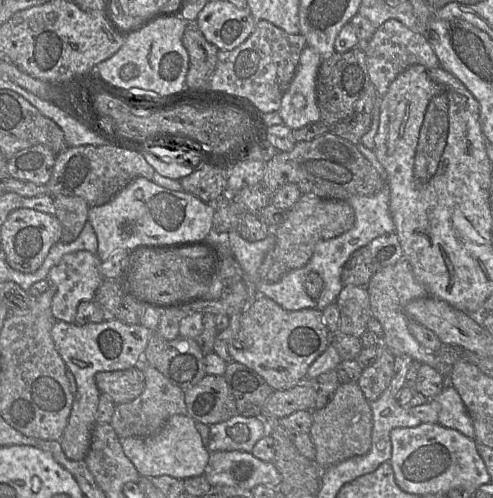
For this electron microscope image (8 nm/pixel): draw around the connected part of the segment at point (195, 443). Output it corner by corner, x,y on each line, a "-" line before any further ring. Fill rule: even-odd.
174,415
155,435
150,437
120,438
126,457
141,477
171,476
179,480
202,476
209,461
209,452
204,447
196,428
196,421
188,415

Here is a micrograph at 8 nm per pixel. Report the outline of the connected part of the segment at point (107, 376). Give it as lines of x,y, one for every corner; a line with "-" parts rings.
139,365
124,370
98,372
95,383
99,391
109,396
116,405
133,401
145,387

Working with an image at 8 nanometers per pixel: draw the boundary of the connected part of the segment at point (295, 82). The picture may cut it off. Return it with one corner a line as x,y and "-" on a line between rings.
306,45
294,77
282,96
279,114
283,124
292,130
320,120
315,87
322,59
317,50

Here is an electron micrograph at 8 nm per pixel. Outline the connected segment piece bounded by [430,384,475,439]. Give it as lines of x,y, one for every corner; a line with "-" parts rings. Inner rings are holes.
450,384
433,399
439,405
437,423
443,427
455,429
468,438
475,438
473,424
467,409
457,392

